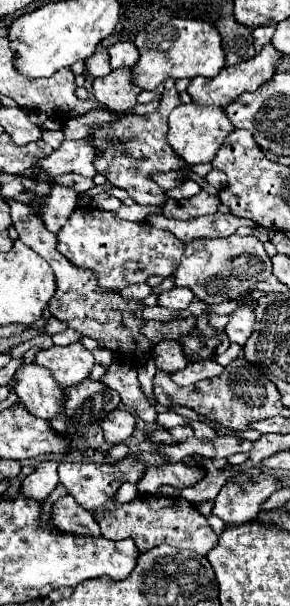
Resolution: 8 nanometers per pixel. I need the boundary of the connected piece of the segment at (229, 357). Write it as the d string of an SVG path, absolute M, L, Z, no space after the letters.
M231 344L223 354L215 354L213 360L215 360L217 364L221 364L221 366L227 366L227 364L231 364L231 362L237 358L239 350L241 350L241 348L237 348L237 344Z

